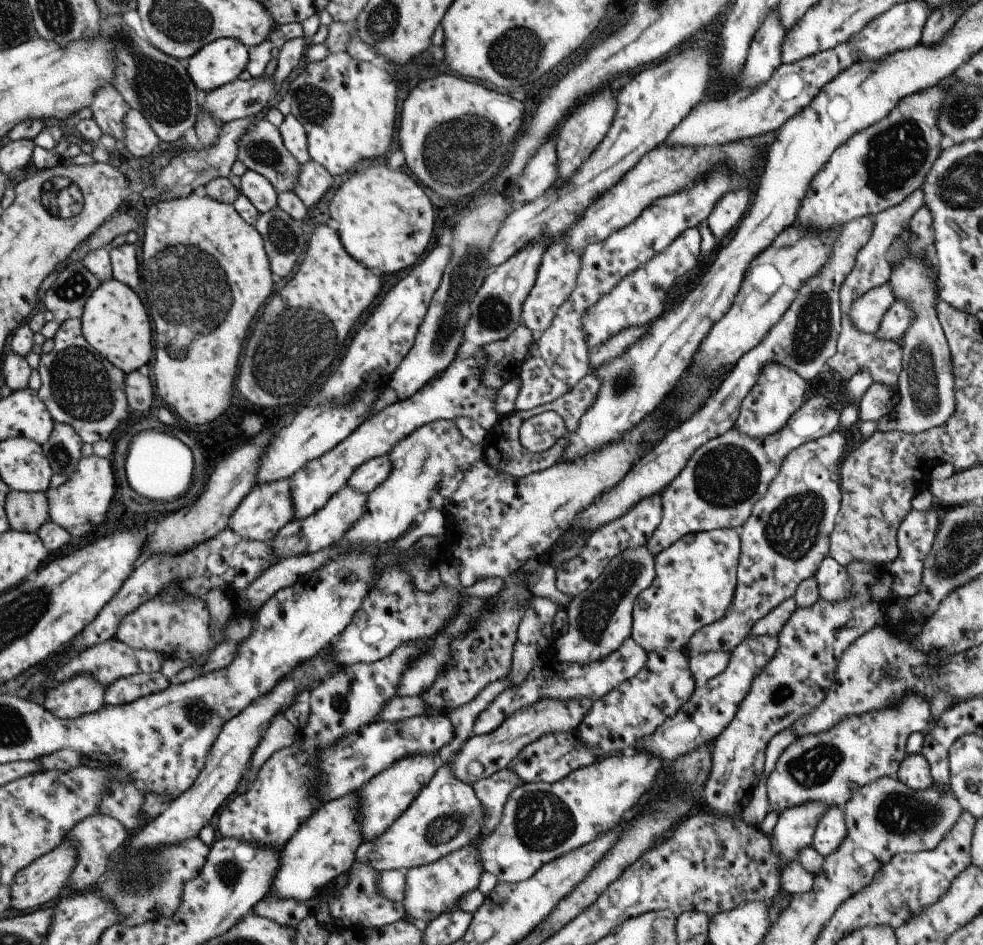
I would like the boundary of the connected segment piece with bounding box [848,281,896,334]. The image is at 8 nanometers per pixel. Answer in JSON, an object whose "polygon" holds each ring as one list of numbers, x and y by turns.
{"polygon":[[886,281,856,298,848,310,848,317,858,331,875,334,888,306,895,300,890,284]]}

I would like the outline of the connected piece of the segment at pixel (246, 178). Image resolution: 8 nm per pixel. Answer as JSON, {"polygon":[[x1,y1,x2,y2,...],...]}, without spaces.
{"polygon":[[247,169,240,176,239,192,258,210,259,213,269,212,276,204,275,189,255,171]]}

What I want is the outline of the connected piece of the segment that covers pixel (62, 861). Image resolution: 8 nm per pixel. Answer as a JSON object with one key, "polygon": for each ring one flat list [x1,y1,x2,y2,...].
{"polygon":[[63,840,51,852,31,861,25,868,22,868,13,878,9,887,10,903,9,908,15,912,33,910,37,906,43,906,51,902,56,896,61,896,68,880,69,873,75,864,76,856,70,841]]}

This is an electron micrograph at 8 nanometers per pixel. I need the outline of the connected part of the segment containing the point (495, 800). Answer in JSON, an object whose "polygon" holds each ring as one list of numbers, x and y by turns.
{"polygon":[[509,768,470,784,484,812,479,838,489,836,495,830,509,793,521,784,520,778]]}

